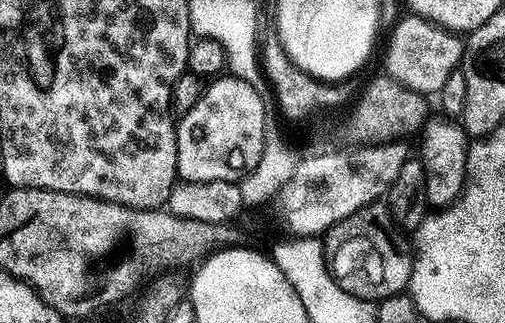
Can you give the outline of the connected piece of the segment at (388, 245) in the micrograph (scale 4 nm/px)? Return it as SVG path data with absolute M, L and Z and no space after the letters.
M387 203L368 204L362 210L342 218L342 222L338 222L328 229L323 237L324 258L328 262L328 271L338 282L338 286L342 286L342 290L363 300L379 302L388 296L401 295L412 283L412 262L414 259L413 245L410 243L409 237L407 240L404 236L407 236L405 229L401 228L392 217L392 210Z

